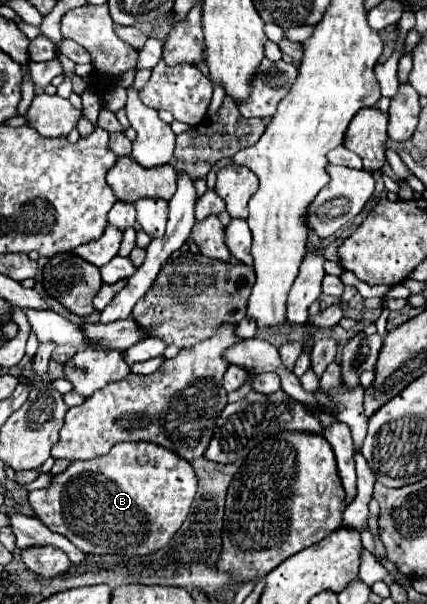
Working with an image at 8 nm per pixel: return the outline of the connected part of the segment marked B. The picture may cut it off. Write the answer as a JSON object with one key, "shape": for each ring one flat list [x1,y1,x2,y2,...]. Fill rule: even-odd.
{"shape":[[124,441,116,443,108,455,88,461,72,461,64,473,52,477,48,487,30,491,28,505,32,507,36,519,40,519,48,529,70,539,84,553,136,557,156,553,172,541,188,517,196,487,198,479,192,465,186,459,180,459,174,451,156,443]]}

